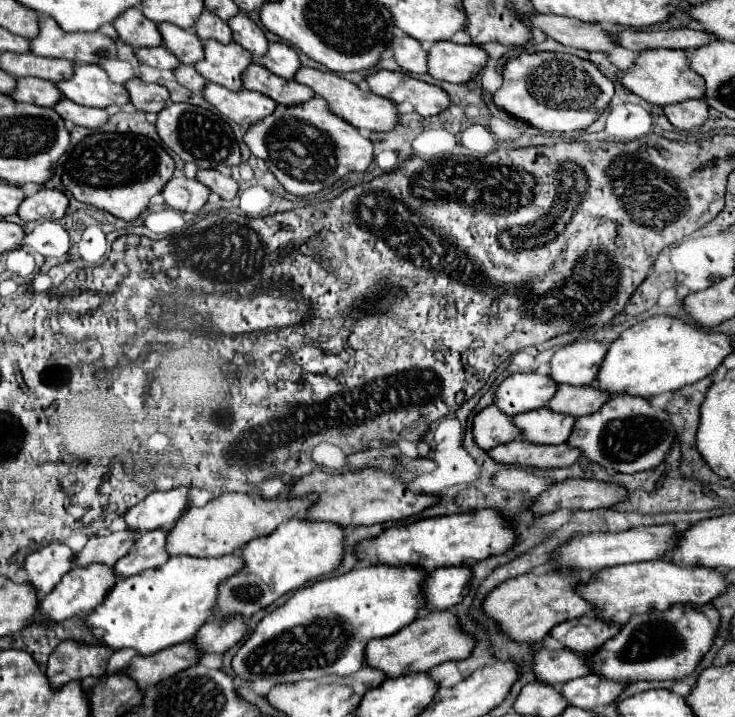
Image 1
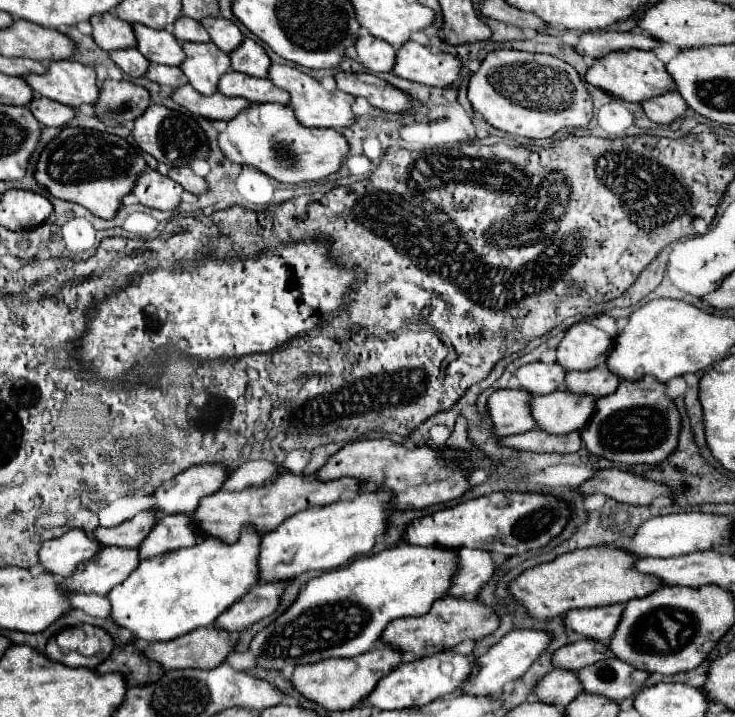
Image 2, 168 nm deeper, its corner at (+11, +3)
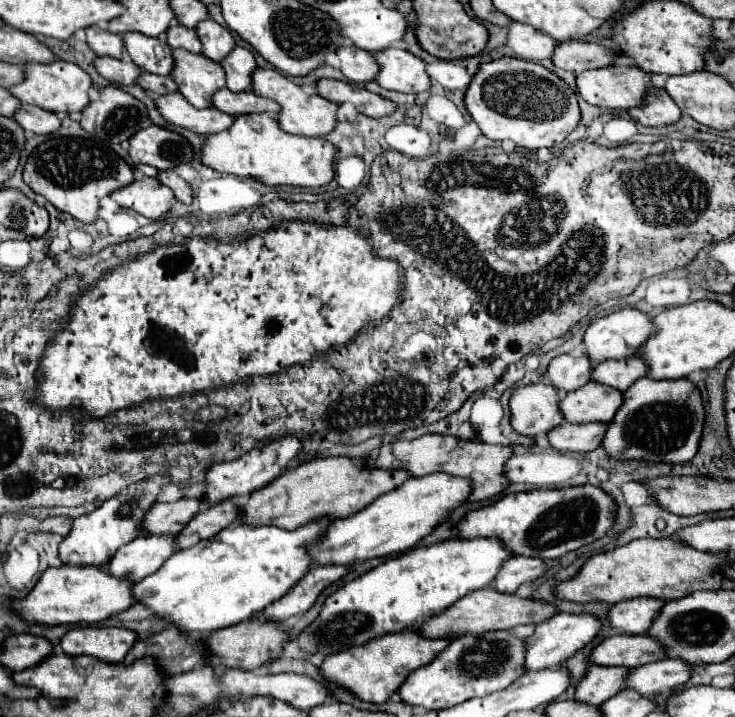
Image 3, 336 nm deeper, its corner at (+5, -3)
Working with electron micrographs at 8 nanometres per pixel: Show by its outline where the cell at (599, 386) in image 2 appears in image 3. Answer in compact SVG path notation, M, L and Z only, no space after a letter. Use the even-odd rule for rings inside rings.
M632 356L628 360L608 360L594 366L590 372L590 380L616 388L620 392L626 392L632 386L632 382L646 376L646 372L648 368L644 360L638 356Z

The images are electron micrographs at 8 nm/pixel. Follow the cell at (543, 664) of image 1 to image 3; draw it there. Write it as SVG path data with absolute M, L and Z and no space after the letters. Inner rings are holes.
M616 634L592 648L588 660L596 666L638 668L664 658L662 646L648 636Z

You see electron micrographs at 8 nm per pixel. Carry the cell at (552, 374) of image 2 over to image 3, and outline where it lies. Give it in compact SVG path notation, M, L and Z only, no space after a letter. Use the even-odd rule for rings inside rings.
M568 354L556 356L546 368L544 380L560 392L572 392L590 380L588 376L590 376L592 366L594 364L584 356L578 356L578 358L568 356Z

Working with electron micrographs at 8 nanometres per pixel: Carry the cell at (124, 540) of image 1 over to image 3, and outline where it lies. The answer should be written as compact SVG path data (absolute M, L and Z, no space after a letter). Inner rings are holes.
M180 498L168 504L154 504L140 522L142 534L178 534L186 522L202 508L200 498Z

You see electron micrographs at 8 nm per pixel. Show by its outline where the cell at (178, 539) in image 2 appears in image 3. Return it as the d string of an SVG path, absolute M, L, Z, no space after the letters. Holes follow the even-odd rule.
M226 500L216 506L206 506L206 510L200 510L178 534L176 534L176 548L192 548L200 540L212 538L232 522L240 518L240 510L234 502Z

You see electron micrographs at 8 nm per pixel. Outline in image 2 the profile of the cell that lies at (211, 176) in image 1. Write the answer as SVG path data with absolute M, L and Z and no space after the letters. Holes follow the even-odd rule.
M176 166L176 168L170 168L168 170L168 178L176 180L184 190L192 192L192 194L202 194L208 190L204 178L196 176L188 166Z

